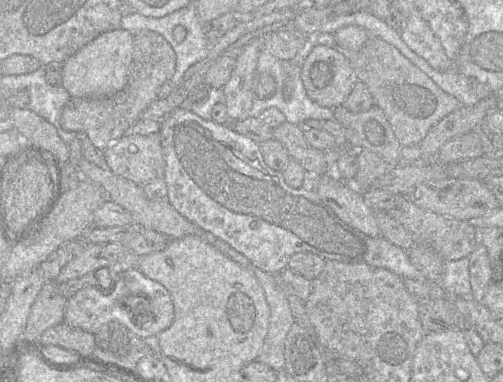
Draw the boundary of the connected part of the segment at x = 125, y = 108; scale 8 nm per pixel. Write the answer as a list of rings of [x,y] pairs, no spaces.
[[[142,30],[134,33],[133,37],[133,58],[126,86],[107,97],[70,97],[62,110],[62,128],[86,134],[99,150],[106,149],[129,133],[130,128],[140,120],[143,111],[157,99],[160,86],[170,81],[175,73],[175,51],[162,35],[151,30]]]

